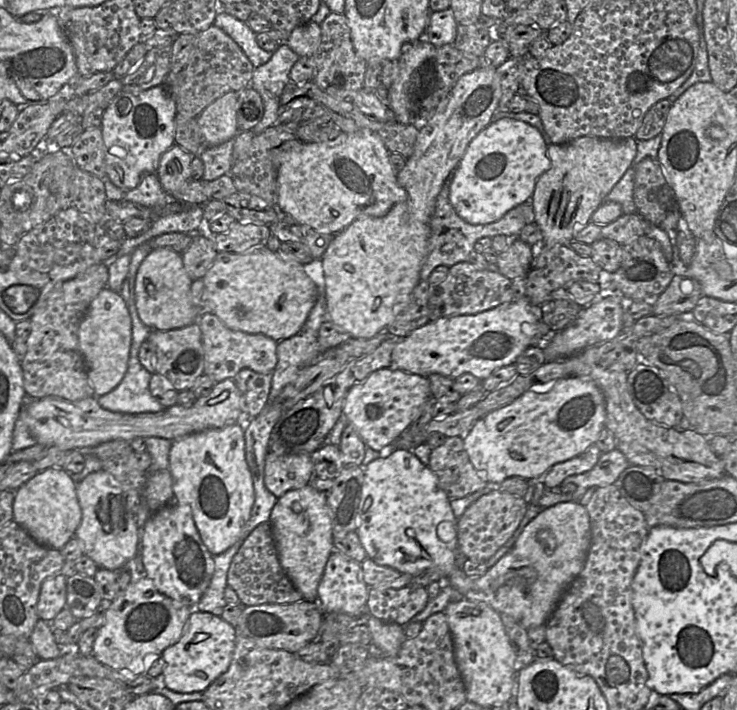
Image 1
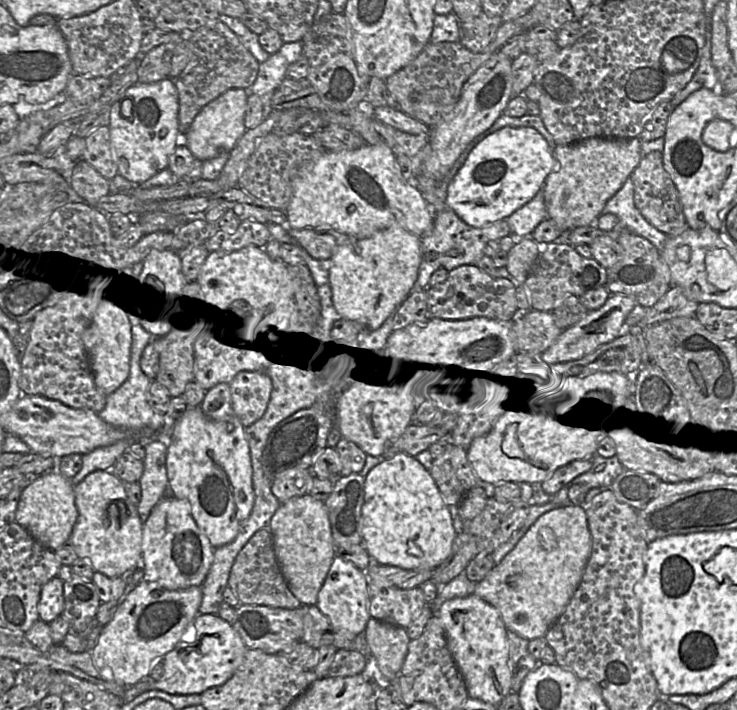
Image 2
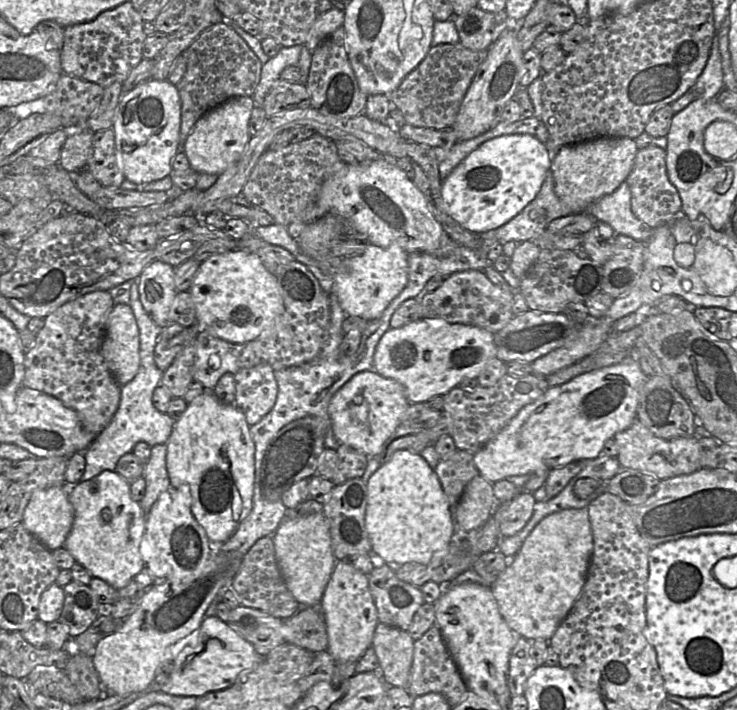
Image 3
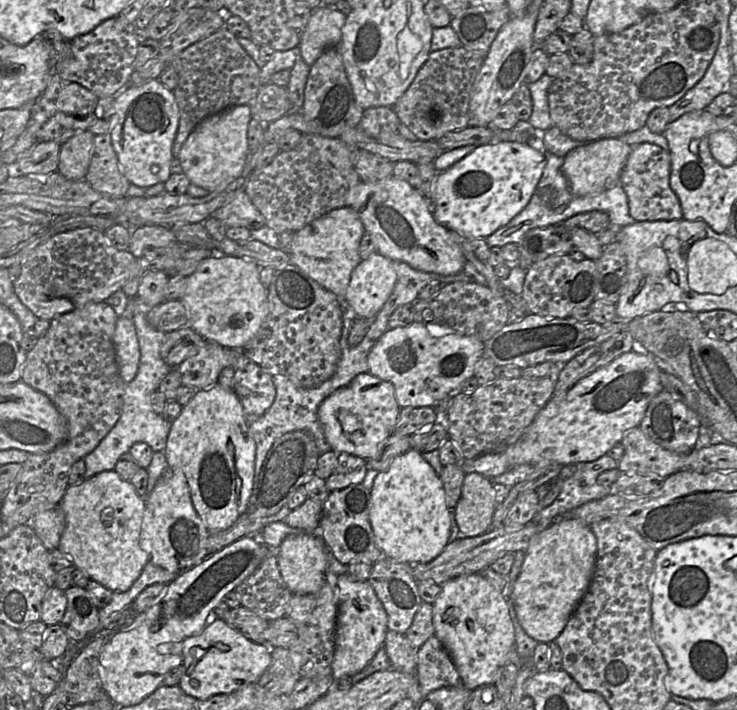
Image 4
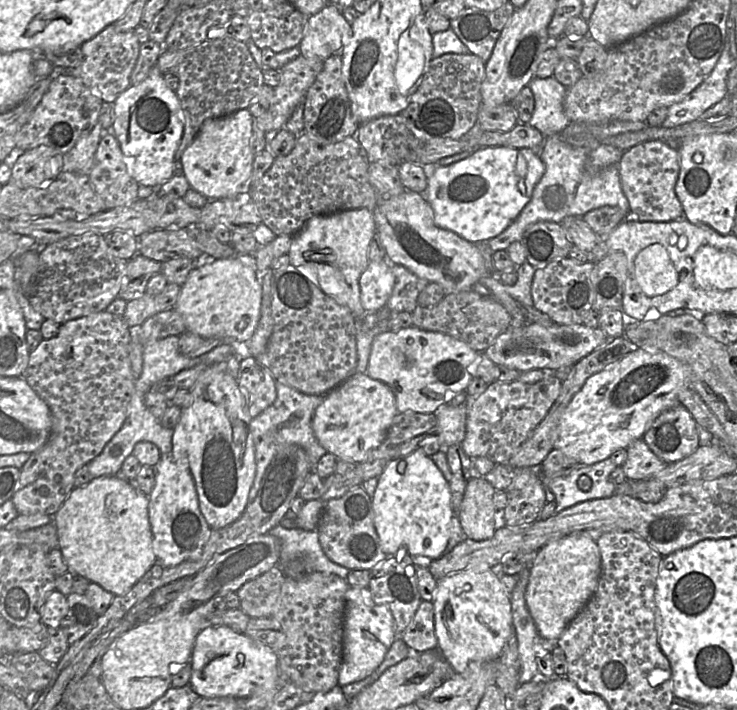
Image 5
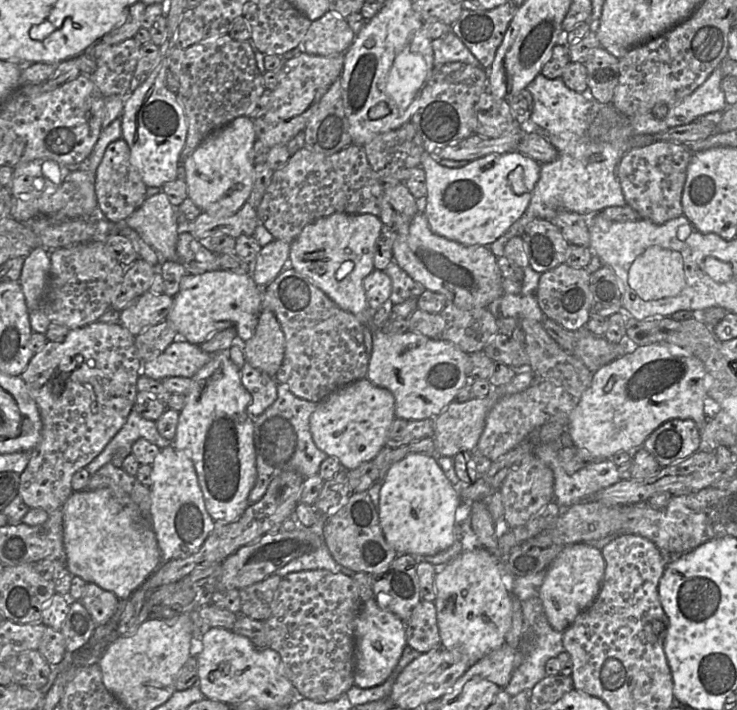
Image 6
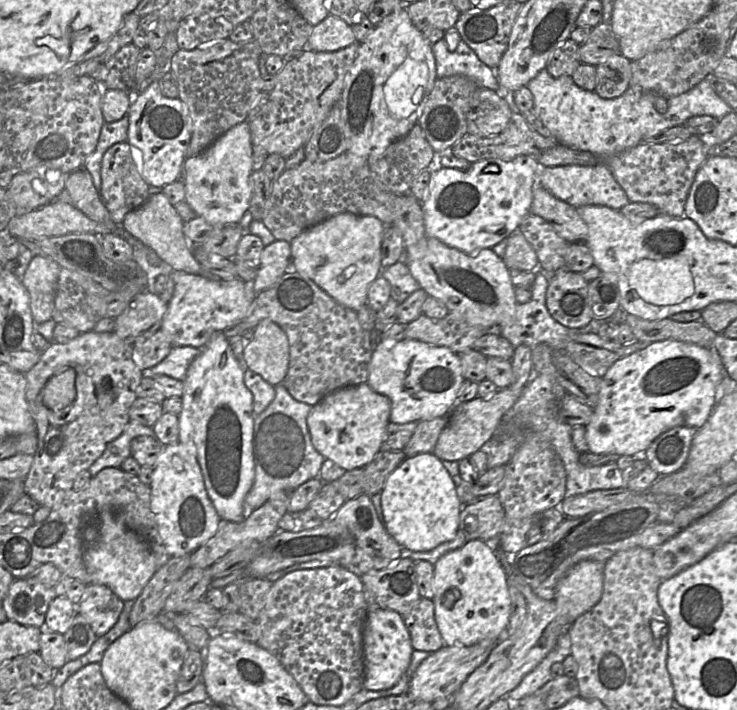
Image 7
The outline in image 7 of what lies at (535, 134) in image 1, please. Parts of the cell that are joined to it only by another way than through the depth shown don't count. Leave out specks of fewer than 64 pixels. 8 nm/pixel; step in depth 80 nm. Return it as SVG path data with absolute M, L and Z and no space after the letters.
M521 155L509 161L495 158L481 160L472 163L467 169L442 167L431 172L426 199L421 203L427 236L467 254L474 254L484 248L491 249L518 230L522 220L530 213L538 165L536 158Z

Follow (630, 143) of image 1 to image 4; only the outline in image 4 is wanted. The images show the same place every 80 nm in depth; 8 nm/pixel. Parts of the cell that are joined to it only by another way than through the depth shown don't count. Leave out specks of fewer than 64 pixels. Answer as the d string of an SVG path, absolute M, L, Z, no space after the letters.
M606 138L586 142L564 156L562 171L574 195L588 196L601 193L620 180L622 170L632 146L619 138Z

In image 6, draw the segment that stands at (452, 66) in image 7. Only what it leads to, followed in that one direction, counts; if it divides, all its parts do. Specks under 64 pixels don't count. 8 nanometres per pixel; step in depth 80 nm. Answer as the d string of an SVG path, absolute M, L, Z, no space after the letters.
M445 33L432 40L434 68L450 62L463 62L473 66L482 66L465 44L453 33Z

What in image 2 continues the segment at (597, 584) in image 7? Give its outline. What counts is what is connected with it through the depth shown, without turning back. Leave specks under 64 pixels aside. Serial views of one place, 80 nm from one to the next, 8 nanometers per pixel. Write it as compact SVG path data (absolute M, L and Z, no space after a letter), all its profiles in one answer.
M569 505L541 515L525 535L488 575L476 583L474 595L495 607L507 630L527 640L545 637L550 627L564 612L577 589L592 550L592 538L586 510L580 505Z

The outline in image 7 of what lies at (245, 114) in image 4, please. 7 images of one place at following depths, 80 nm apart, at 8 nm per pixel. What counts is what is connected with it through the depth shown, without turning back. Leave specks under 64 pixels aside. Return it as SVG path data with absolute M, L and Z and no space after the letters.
M247 120L226 131L200 154L186 158L184 169L185 201L197 216L215 227L239 224L246 212L252 193L253 143Z

